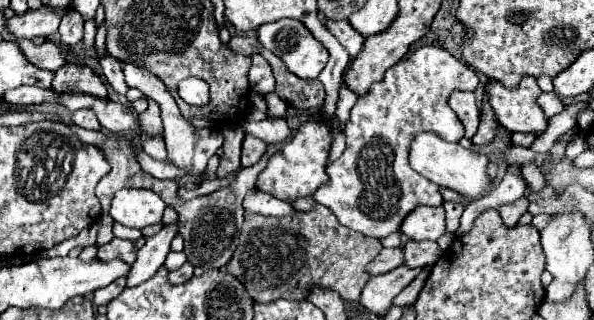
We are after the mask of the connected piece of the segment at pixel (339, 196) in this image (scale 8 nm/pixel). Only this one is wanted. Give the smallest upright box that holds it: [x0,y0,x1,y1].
[313,47,479,239]

